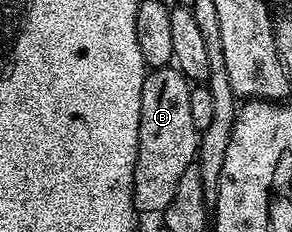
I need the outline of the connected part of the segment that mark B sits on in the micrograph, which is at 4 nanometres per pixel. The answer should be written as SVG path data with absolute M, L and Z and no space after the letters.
M173 66L147 71L140 98L140 138L134 167L134 206L139 213L165 212L184 170L195 163L200 133L192 126L188 103L191 87L191 81Z

